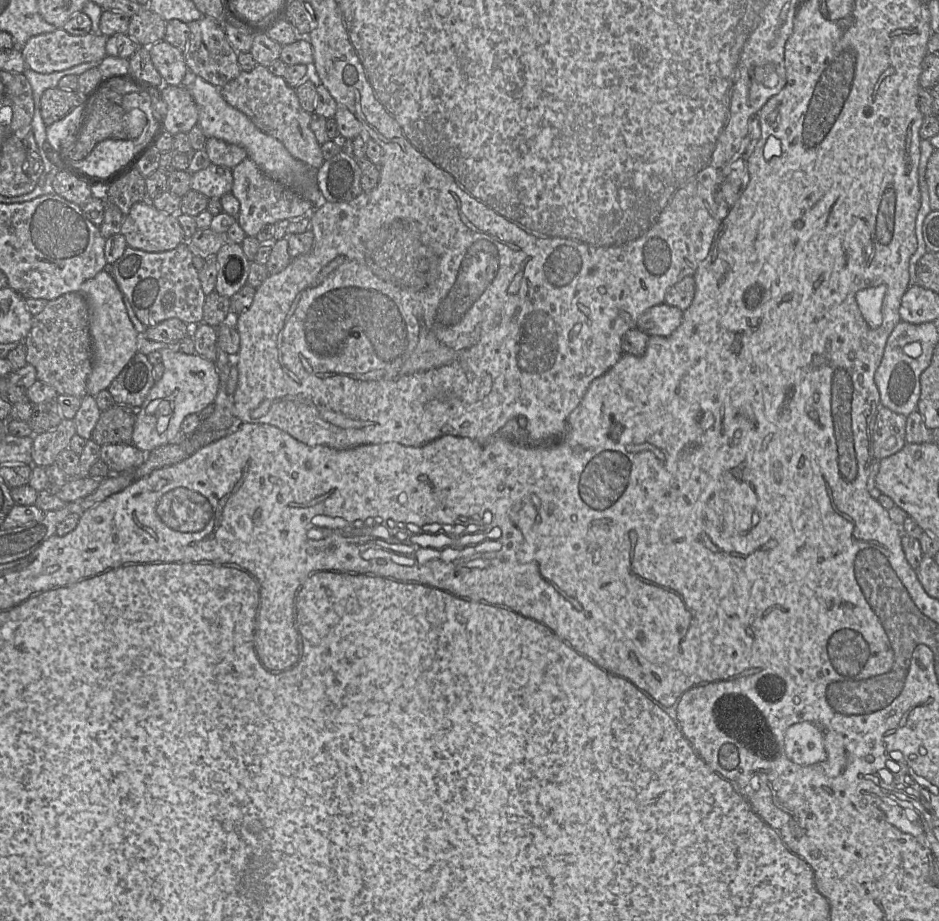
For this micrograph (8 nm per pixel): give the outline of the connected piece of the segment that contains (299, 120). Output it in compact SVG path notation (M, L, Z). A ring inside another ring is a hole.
M258 64L249 72L241 71L238 77L222 86L220 92L229 105L244 113L259 130L283 143L293 157L316 170L323 165L325 159L321 145L310 128L313 113L308 113L301 107L295 89L286 83L283 76L275 76L269 72L267 67Z

